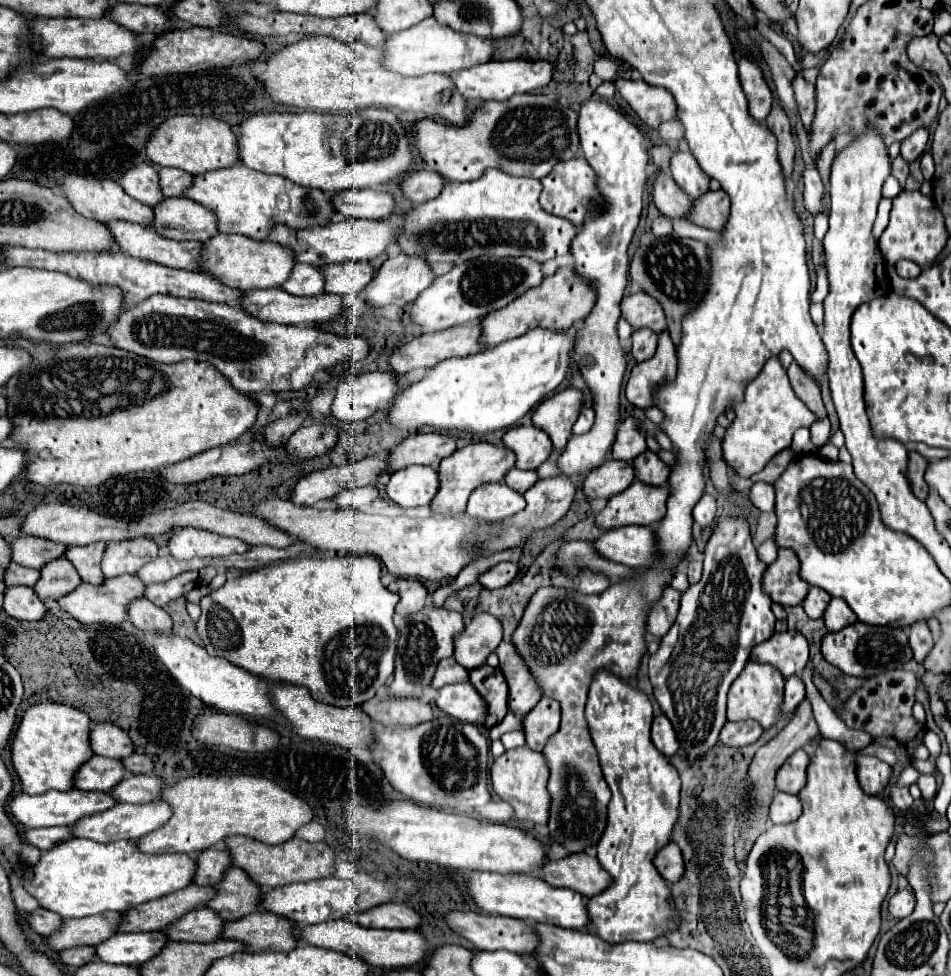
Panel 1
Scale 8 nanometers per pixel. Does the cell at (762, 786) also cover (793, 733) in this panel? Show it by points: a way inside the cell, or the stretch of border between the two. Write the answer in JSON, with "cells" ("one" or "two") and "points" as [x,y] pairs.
{"cells":"one","points":[[769,758]]}

